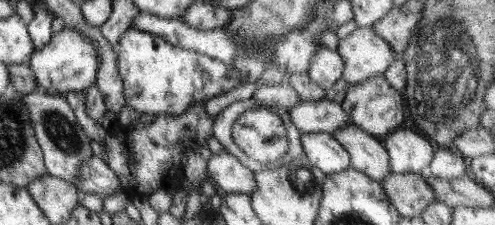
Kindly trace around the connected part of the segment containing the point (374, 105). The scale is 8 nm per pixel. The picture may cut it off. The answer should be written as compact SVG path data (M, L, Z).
M381 73L376 77L352 84L347 89L341 106L349 115L349 118L352 118L354 125L377 137L384 135L384 133L392 133L402 127L402 121L404 121L404 104L405 98L403 94L392 87L385 78L385 74Z

